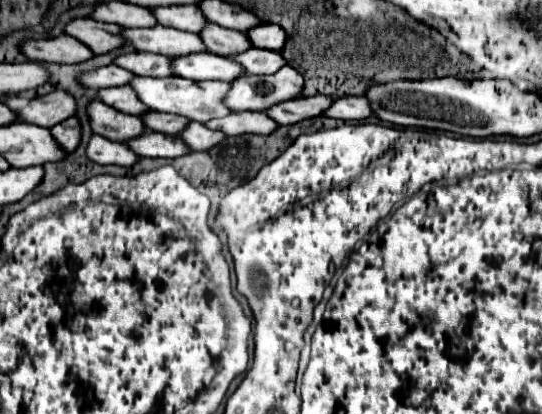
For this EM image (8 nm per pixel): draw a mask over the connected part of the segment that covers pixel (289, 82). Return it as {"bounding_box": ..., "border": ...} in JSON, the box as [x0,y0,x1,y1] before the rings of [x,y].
{"bounding_box":[225,65,303,111],"border":[[[285,65],[273,75],[239,75],[237,79],[231,81],[231,87],[225,95],[225,105],[231,111],[265,111],[275,103],[299,97],[301,89],[303,89],[303,77],[293,67]]]}

